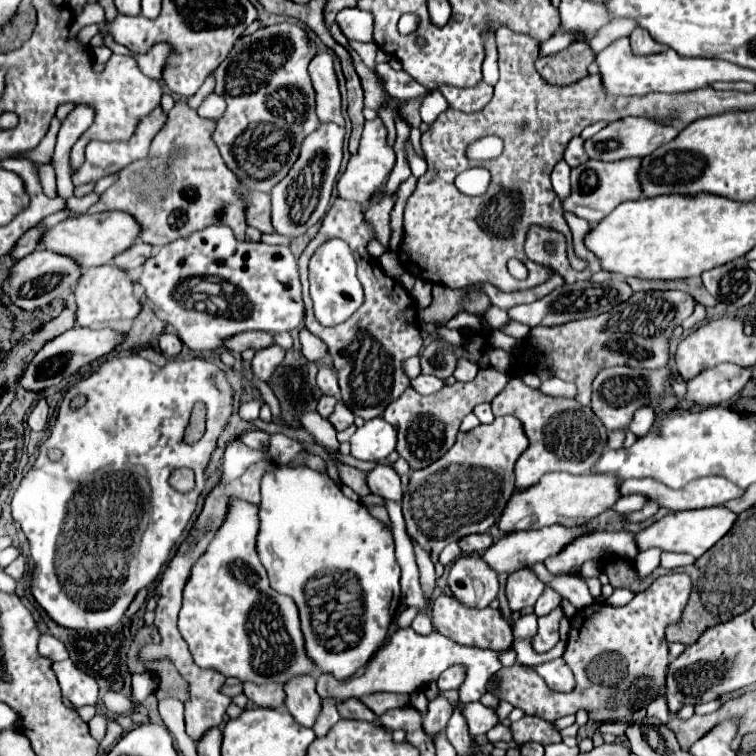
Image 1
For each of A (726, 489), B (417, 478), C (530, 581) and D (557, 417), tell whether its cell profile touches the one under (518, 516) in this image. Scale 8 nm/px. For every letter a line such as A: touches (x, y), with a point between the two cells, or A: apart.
A: touches (618, 488)
B: touches (505, 505)
C: apart
D: touches (547, 473)

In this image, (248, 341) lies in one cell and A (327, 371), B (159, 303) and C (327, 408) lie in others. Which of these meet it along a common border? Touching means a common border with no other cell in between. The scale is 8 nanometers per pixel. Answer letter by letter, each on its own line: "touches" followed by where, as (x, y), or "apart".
A: apart
B: touches (245, 331)
C: apart

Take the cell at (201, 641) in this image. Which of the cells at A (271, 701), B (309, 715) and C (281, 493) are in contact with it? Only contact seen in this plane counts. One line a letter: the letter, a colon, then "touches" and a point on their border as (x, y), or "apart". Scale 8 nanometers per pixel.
A: touches (263, 683)
B: touches (297, 675)
C: touches (281, 593)

